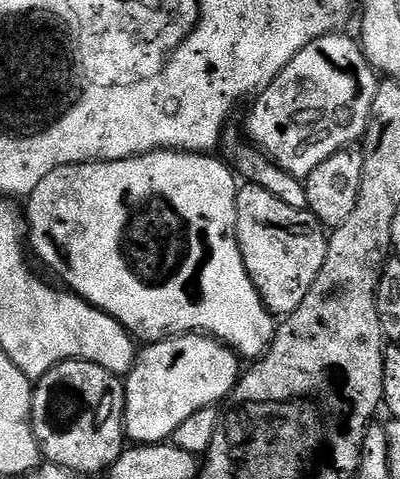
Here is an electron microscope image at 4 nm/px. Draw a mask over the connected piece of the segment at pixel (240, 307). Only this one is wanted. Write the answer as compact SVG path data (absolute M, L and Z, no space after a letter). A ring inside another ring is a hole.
M158 150L122 160L95 160L51 170L27 198L27 240L32 255L34 252L55 275L61 276L60 283L66 289L115 318L138 341L204 334L228 344L238 357L252 362L273 341L275 320L265 309L239 250L238 177L224 159L215 157Z

